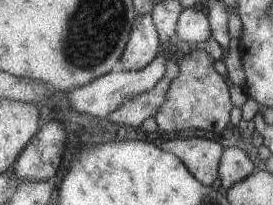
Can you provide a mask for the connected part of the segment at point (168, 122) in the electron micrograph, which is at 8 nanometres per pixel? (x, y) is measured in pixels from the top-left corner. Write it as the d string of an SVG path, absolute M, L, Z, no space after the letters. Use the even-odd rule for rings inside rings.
M190 51L178 61L178 75L170 81L166 89L166 99L154 115L160 131L180 131L183 129L204 129L220 133L228 125L230 113L230 93L224 79L212 69L212 59L204 51Z

